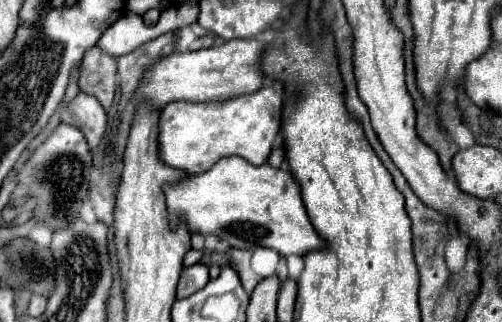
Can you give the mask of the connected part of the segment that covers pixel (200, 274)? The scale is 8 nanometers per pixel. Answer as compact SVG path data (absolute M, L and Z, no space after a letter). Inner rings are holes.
M195 264L183 270L179 286L177 286L177 298L187 298L191 294L195 294L197 290L201 290L205 284L209 282L209 272L207 266L203 264Z

